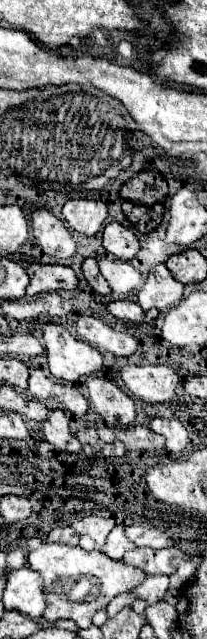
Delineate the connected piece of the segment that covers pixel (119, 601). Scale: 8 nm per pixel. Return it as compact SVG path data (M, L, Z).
M123 593L123 595L117 595L109 605L107 605L107 615L111 617L111 615L115 615L115 613L119 613L123 607L129 607L129 605L133 605L133 601L135 601L137 597L133 595L133 593Z

